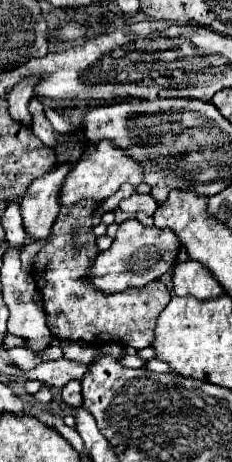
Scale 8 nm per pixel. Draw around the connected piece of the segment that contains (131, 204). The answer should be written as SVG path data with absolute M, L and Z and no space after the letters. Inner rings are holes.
M134 192L130 198L126 198L126 200L120 202L120 210L132 212L132 214L134 212L154 214L156 206L158 206L158 202L154 200L154 196L150 196L150 194L138 194L138 192Z

